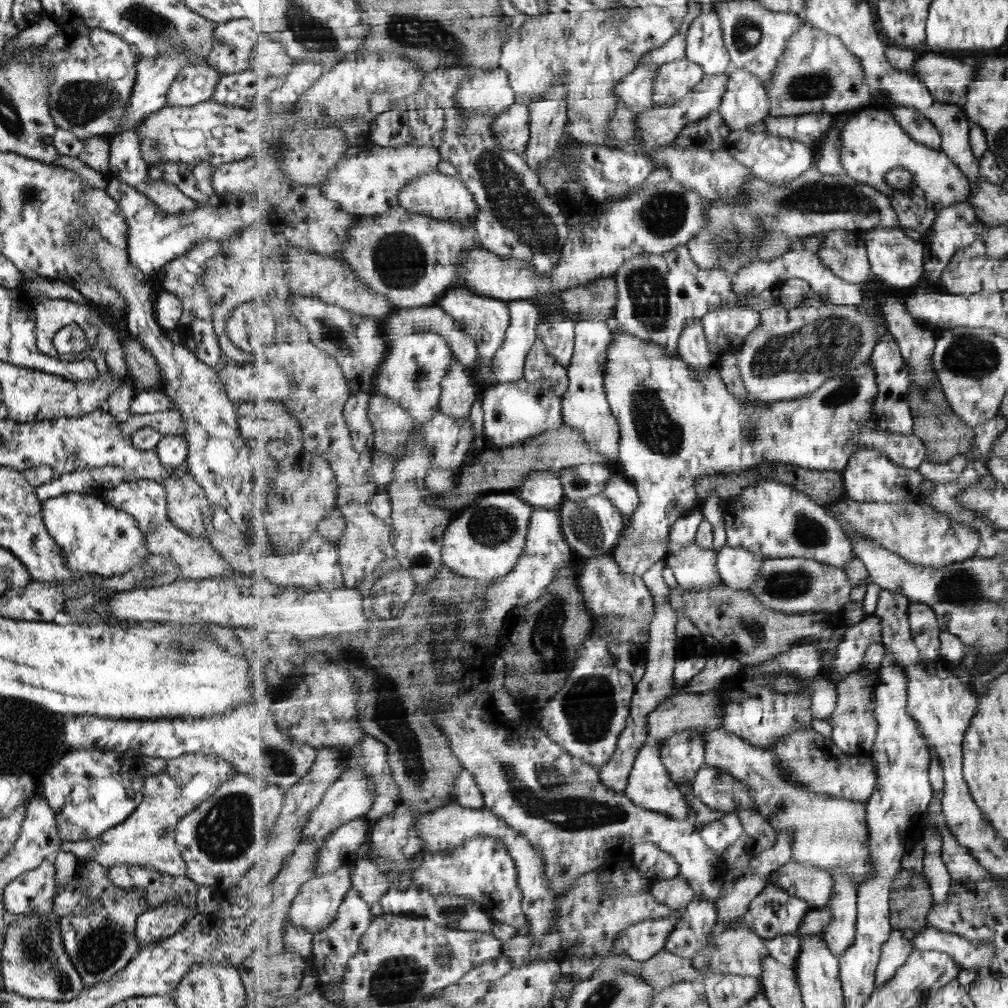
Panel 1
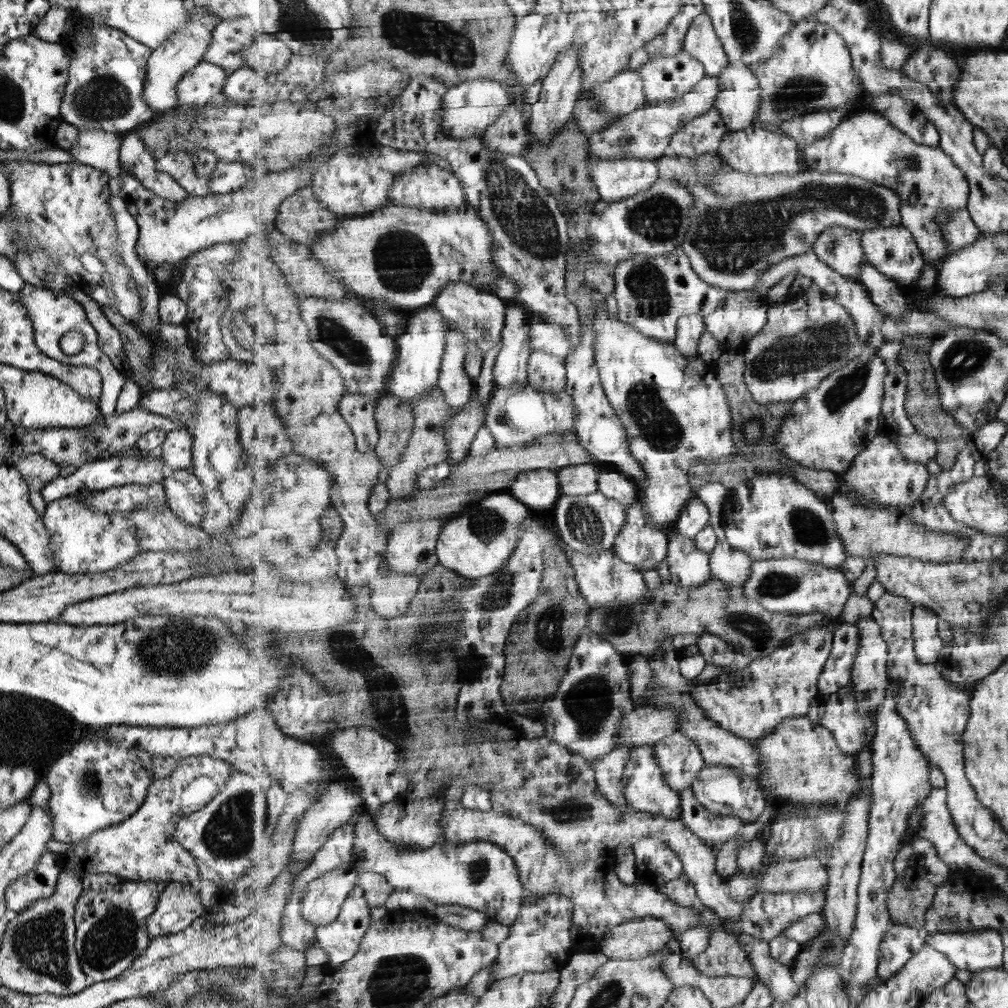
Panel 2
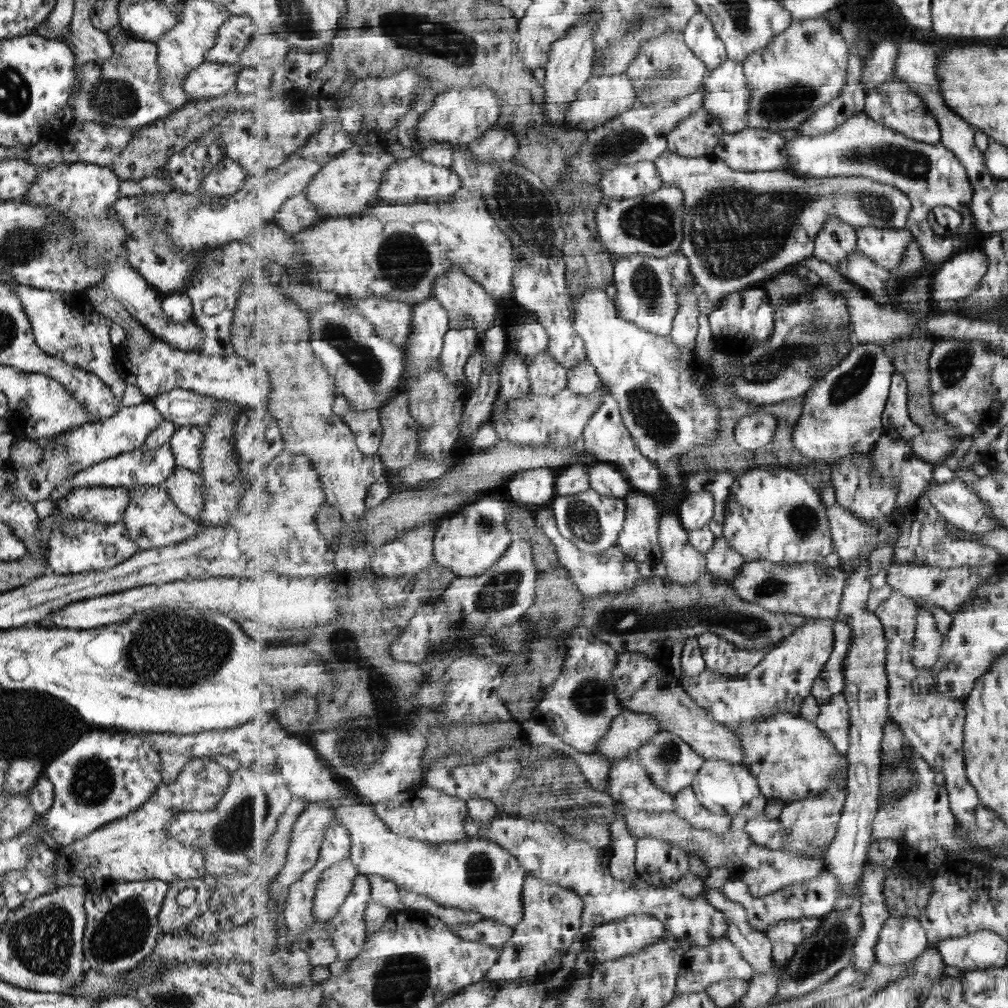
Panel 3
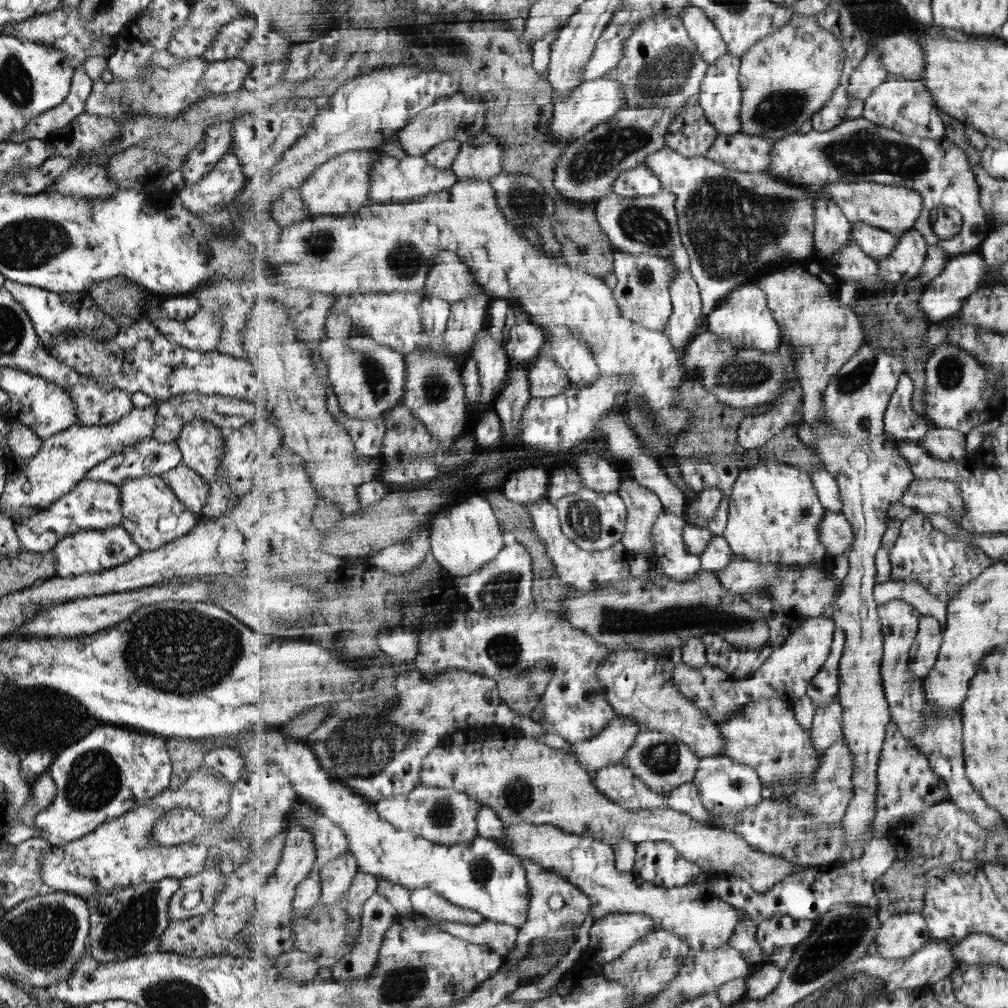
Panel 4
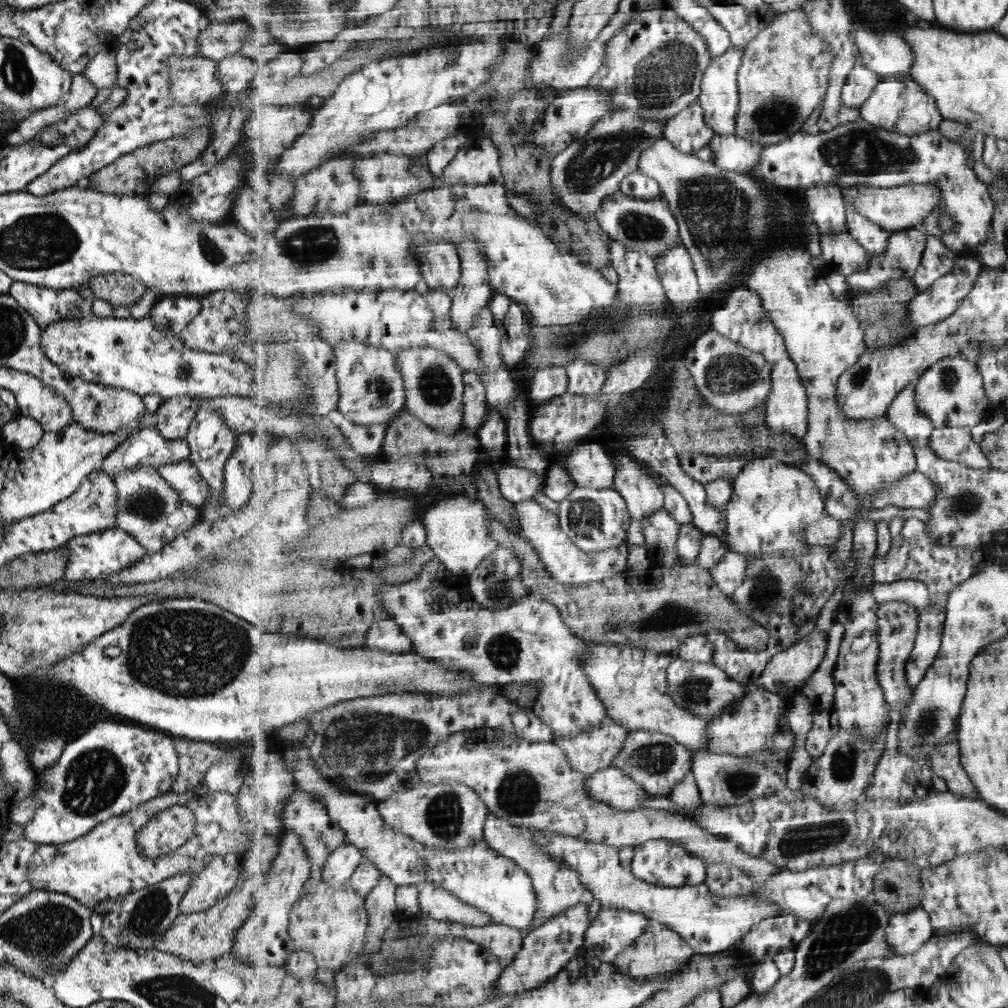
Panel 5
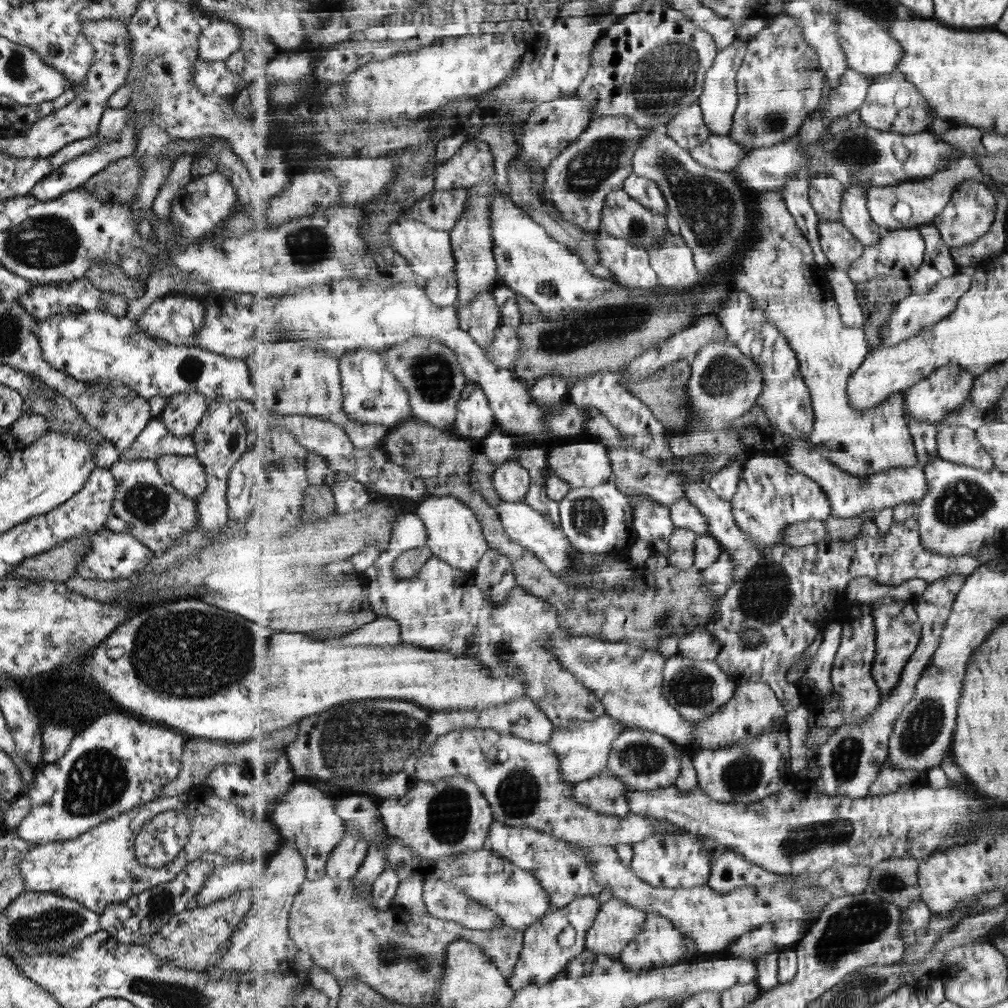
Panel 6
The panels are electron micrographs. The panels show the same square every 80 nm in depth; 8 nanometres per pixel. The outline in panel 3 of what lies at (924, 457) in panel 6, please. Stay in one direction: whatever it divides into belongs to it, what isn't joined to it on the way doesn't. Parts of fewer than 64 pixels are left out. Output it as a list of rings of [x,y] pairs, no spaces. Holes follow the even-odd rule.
[[[897,372],[891,383],[890,399],[883,413],[883,428],[887,435],[895,439],[913,439],[915,435],[923,434],[922,428],[911,418],[908,400],[910,398],[909,384],[906,375]]]

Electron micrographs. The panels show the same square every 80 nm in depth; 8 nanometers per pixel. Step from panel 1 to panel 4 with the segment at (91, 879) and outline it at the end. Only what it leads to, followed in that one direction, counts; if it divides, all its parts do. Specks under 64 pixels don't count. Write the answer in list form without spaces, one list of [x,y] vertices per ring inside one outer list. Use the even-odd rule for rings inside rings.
[[[163,879],[157,882],[141,883],[136,885],[112,888],[111,892],[105,891],[93,893],[86,901],[88,906],[88,935],[86,938],[86,950],[91,958],[97,962],[113,962],[125,960],[130,956],[147,954],[159,950],[159,937],[169,924],[167,916],[167,901],[177,890],[178,879]]]

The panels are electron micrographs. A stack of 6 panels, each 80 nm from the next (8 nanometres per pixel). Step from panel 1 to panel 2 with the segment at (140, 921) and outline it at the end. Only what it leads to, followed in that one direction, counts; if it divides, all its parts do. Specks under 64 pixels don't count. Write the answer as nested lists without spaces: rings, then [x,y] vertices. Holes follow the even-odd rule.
[[[194,882],[167,883],[158,894],[153,912],[146,916],[147,936],[152,939],[179,932],[194,918],[203,916],[197,890]]]

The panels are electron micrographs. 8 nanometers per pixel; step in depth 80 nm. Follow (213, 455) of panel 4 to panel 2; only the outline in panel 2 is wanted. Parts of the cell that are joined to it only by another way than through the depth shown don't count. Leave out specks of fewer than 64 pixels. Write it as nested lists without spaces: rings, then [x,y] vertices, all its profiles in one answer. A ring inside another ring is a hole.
[[[181,426],[168,432],[158,452],[168,472],[188,469],[190,466],[190,434]]]

